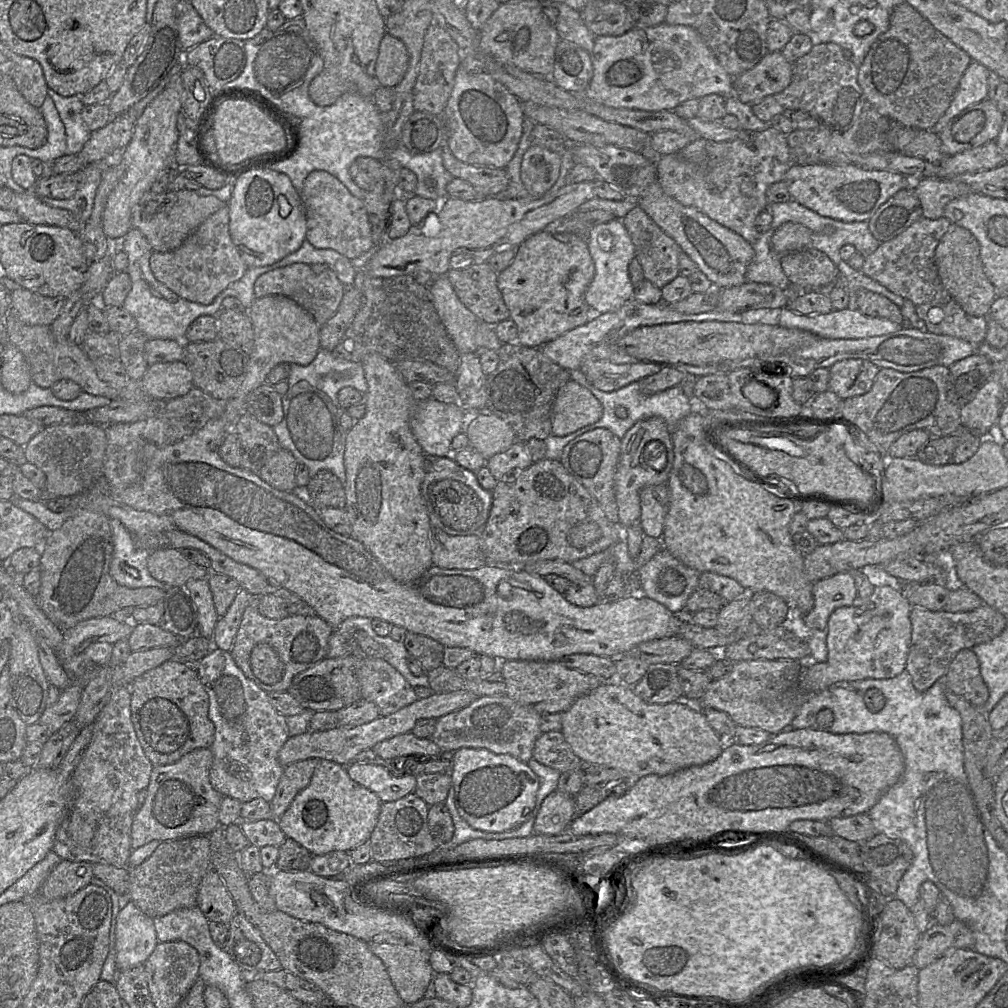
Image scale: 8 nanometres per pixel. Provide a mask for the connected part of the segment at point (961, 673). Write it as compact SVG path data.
M963 649L957 653L945 675L945 685L947 690L978 708L982 708L989 698L989 689L973 649Z

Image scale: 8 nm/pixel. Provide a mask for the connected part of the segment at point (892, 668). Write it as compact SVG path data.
M878 586L859 607L837 608L829 617L827 633L827 660L806 662L799 677L804 702L828 687L863 679L889 679L901 674L906 667L911 642L911 603L901 589Z

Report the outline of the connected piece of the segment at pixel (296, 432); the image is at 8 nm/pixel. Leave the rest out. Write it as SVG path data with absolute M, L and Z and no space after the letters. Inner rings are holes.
M319 349L315 358L305 366L290 364L286 380L288 389L281 395L283 418L272 427L282 449L289 451L297 463L306 466L310 478L320 470L332 472L344 485L344 449L346 432L340 425L339 416L346 412L338 404L338 392L352 387L363 395L367 391L364 369L361 362L338 358L333 351ZM349 371L350 377L336 380L334 373Z

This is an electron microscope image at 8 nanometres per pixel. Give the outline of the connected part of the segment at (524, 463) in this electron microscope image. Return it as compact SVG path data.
M516 440L508 450L497 453L486 460L485 465L496 481L501 481L506 473L522 471L528 468L532 462L525 443Z

